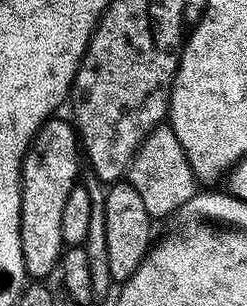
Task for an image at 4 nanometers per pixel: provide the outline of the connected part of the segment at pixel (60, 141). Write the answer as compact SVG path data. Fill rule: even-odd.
M53 118L36 131L20 171L20 237L25 273L40 282L57 271L66 245L62 238L62 210L70 190L78 186L82 145L67 119Z

